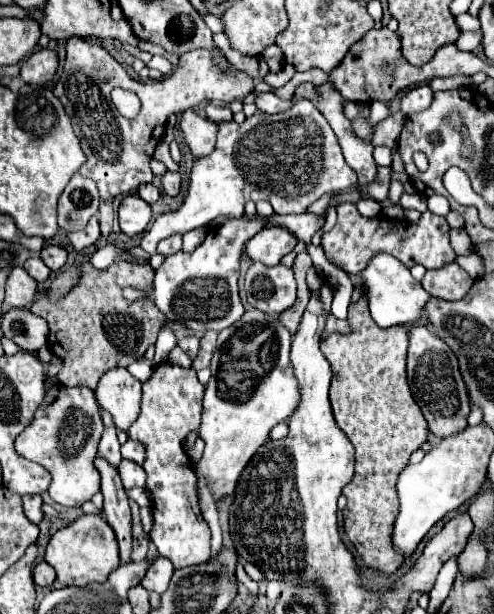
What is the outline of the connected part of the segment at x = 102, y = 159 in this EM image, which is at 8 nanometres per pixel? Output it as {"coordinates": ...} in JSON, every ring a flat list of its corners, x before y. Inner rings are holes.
{"coordinates":[[81,37,67,39,67,59,63,75,53,93,69,113,75,135,81,141,83,153,87,155,87,161,83,163,79,173,97,183,103,201,113,201,115,195,135,191,141,183,153,181,149,163,153,159,155,147,161,143,153,141,153,135,155,131,165,129,169,115,181,115,185,109,197,107,207,101,243,101,255,91,255,79,239,71,233,63,229,63,229,67,221,67,217,59,213,59,213,53,209,53,207,49,193,49,187,55,181,55,179,61,185,63,179,63,169,73,169,87,163,87,163,83,159,81,141,83,129,77,129,73,101,45,87,43],[111,87,123,87,137,93,137,97,141,99,141,111,135,119,121,117,115,105,103,97,103,89,107,95]]}

